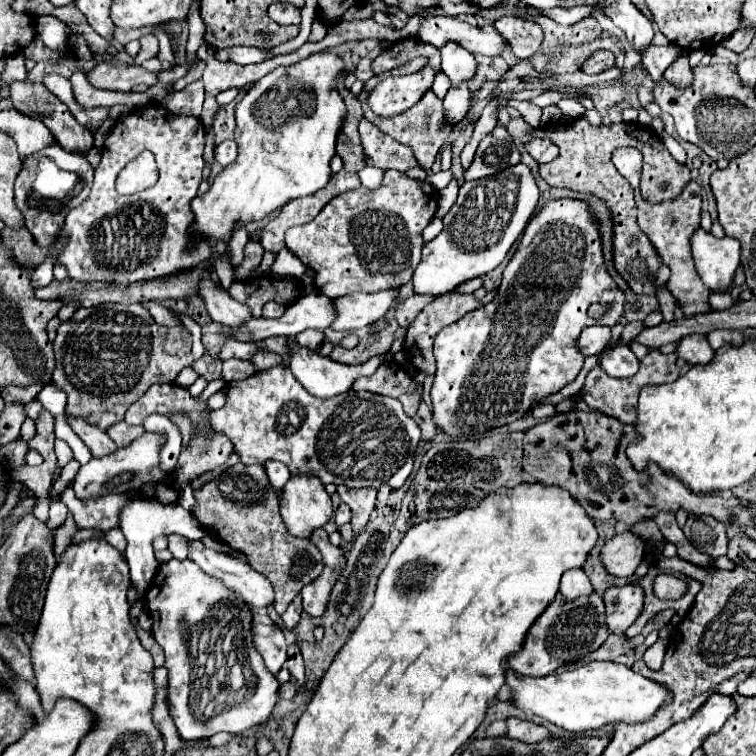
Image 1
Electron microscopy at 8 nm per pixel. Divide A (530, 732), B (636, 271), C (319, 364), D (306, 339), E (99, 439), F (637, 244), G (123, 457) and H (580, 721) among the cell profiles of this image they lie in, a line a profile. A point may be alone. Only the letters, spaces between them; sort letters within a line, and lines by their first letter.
A
B F
C
D
E
G
H

